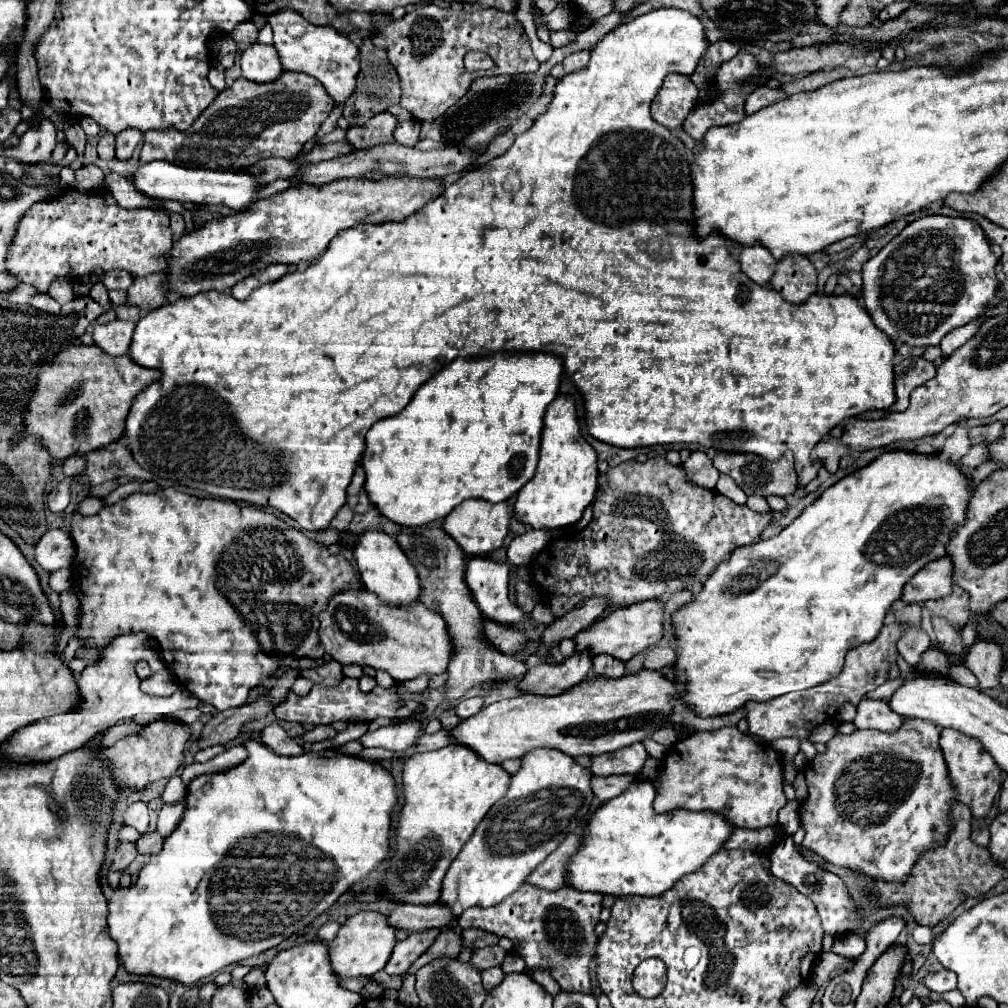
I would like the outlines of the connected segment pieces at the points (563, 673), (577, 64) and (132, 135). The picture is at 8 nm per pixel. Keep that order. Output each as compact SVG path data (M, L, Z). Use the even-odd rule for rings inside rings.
M588 650L574 652L572 656L564 658L564 662L542 662L530 668L520 682L530 694L560 694L578 682L582 682L592 672L592 654Z
M580 50L580 52L574 52L574 54L566 56L562 66L564 66L566 72L574 72L574 70L584 68L588 64L588 58L590 58L590 52L588 50Z
M126 128L116 136L116 156L118 158L130 158L134 154L134 148L142 140L142 132L136 128Z

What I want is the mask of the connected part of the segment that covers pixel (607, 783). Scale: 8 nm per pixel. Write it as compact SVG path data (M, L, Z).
M594 776L592 778L592 790L594 794L606 802L610 798L620 796L620 792L624 792L628 788L628 784L632 784L636 778L634 776Z

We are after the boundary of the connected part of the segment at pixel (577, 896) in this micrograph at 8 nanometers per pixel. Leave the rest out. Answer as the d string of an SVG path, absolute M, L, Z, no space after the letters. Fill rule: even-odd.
M568 878L556 892L524 882L518 892L492 908L468 908L468 912L460 916L458 926L480 928L494 932L496 936L510 938L514 942L512 950L522 956L528 970L544 968L552 974L562 990L592 994L590 962L596 958L596 924L600 922L602 900L604 896L572 888Z

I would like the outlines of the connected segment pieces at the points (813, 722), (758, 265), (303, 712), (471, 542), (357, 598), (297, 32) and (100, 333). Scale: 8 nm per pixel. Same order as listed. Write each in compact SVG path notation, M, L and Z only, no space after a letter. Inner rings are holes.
M900 622L886 624L880 630L880 634L876 636L876 640L864 642L864 644L852 648L846 656L844 670L826 684L820 684L820 686L814 686L808 690L800 690L800 692L790 692L790 694L770 700L770 702L754 702L754 700L748 702L746 704L746 710L748 710L746 722L748 722L750 734L758 736L760 740L766 740L766 742L772 742L778 738L798 738L800 752L806 756L806 760L812 760L816 756L816 750L814 750L814 744L810 742L810 730L824 724L828 718L832 718L846 702L856 706L860 700L868 698L868 692L872 692L872 688L876 688L888 680L890 666L896 664L896 660L898 660L896 640L900 640L904 628L906 628L906 624L900 624Z
M756 242L752 246L742 246L740 268L756 284L766 286L770 276L774 274L774 266L776 266L776 260L764 246L760 246Z
M342 678L336 686L322 686L314 684L312 690L306 696L296 696L292 690L288 692L286 700L282 700L274 708L274 716L280 722L294 722L300 726L320 726L320 724L332 724L332 722L372 722L376 718L412 718L416 714L420 704L426 704L430 694L430 688L424 692L412 694L404 690L402 682L394 682L390 688L376 686L372 692L360 692L358 680Z
M464 500L460 506L456 506L444 520L442 528L458 542L458 546L470 554L488 554L494 552L502 546L504 538L508 536L508 528L510 528L510 518L512 518L512 510L510 510L510 502L498 502L498 504L488 504L484 500Z
M344 590L330 596L330 602L326 610L318 614L320 624L320 644L324 652L332 654L334 660L340 664L360 664L360 666L372 666L376 670L386 670L392 678L412 680L420 674L442 674L448 668L452 644L448 640L446 624L438 612L432 608L426 608L422 602L402 608L402 606L388 606L372 592L360 592L360 590ZM338 608L346 610L358 610L368 624L372 624L378 632L372 638L352 638L350 634L342 632L340 626L334 620L334 614Z
M280 10L268 16L268 22L274 30L274 48L280 56L282 68L314 76L324 84L326 92L334 98L336 104L346 102L346 98L356 88L356 74L360 70L358 46L332 26L314 26L294 10Z
M112 320L108 324L96 324L92 328L94 344L112 356L122 356L128 352L132 334L134 334L134 324L122 322L122 320Z

